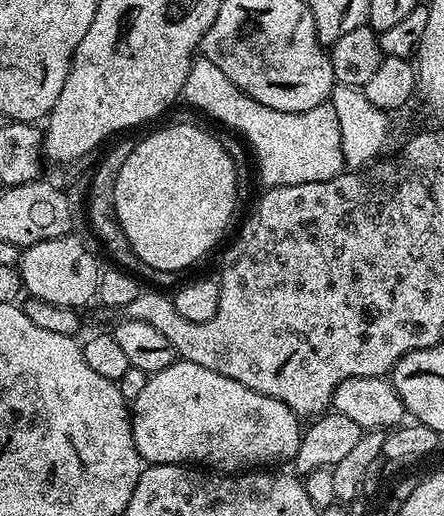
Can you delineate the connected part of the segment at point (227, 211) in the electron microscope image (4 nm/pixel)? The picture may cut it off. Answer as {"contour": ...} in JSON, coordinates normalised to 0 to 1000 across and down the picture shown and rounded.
{"contour":[[[394,240],[387,248],[367,248],[360,256],[349,256],[342,264],[327,266],[322,273],[315,269],[306,277],[291,306],[282,306],[282,322],[273,322],[273,337],[264,337],[264,360],[250,374],[259,386],[259,419],[268,426],[282,461],[291,461],[291,477],[300,477],[309,500],[318,500],[318,508],[354,523],[410,529],[412,519],[444,510],[500,461],[502,448],[509,446],[511,432],[529,411],[529,310],[511,297],[509,283],[489,266],[473,264],[462,250],[437,248],[430,240]]]}

